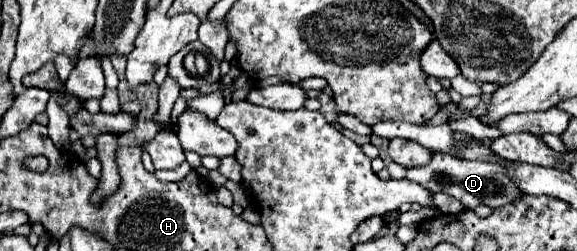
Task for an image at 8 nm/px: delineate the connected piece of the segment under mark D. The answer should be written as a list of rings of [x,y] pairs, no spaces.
[[[433,153],[431,163],[423,165],[423,167],[407,169],[407,179],[423,185],[425,189],[429,189],[433,193],[441,191],[441,193],[453,195],[455,199],[459,199],[465,205],[465,209],[475,209],[479,205],[499,207],[507,201],[515,201],[515,197],[521,195],[515,189],[515,185],[511,185],[511,181],[507,181],[507,173],[503,173],[503,169],[499,169],[499,165],[487,165],[487,161],[465,161],[465,159],[451,157],[447,153]]]

